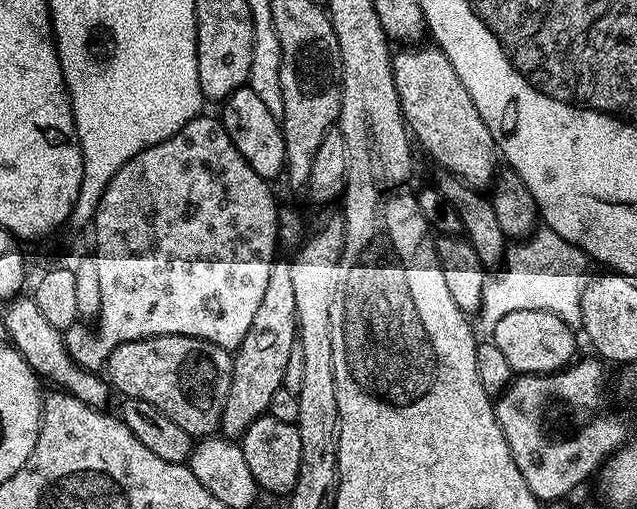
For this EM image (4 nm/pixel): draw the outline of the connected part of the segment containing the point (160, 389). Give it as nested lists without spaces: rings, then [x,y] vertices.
[[[163,334],[153,338],[143,338],[122,344],[110,352],[106,363],[106,378],[111,389],[124,398],[146,400],[158,408],[158,412],[166,412],[178,428],[186,428],[193,436],[212,436],[220,430],[222,412],[226,404],[226,396],[230,392],[232,379],[233,355],[218,344],[208,342],[205,338],[182,336],[181,334]]]

